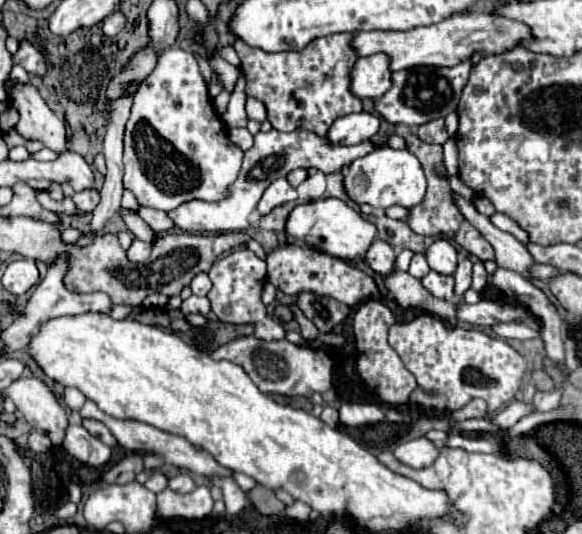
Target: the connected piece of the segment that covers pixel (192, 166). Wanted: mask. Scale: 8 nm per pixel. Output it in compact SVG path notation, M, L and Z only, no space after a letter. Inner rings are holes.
M175 47L163 51L159 55L159 63L155 71L139 85L133 97L131 115L125 127L123 187L129 189L143 207L153 207L161 211L171 211L191 199L219 201L227 197L227 187L237 179L241 161L243 161L243 151L229 141L227 127L213 111L211 97L199 73L195 55Z

